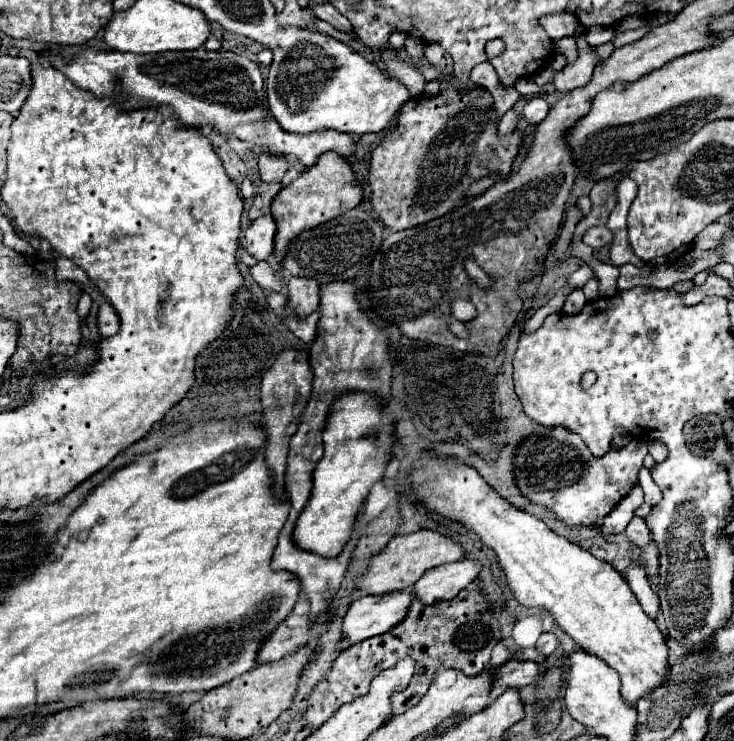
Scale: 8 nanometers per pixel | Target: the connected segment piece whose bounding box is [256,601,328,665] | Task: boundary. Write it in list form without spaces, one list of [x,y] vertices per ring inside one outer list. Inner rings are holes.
[[[298,601],[292,613],[260,645],[256,655],[256,665],[278,661],[284,655],[294,653],[296,649],[308,645],[308,641],[324,633],[326,623],[328,623],[328,615],[324,615],[324,621],[320,621],[316,629],[308,629],[308,601]]]

